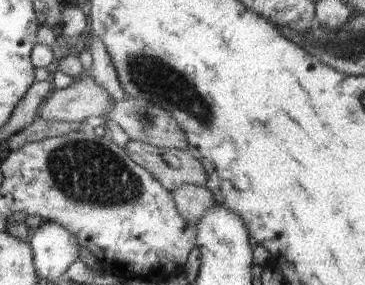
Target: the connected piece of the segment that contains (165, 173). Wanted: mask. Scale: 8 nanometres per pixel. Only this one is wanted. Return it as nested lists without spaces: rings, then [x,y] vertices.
[[[130,141],[126,148],[132,161],[144,167],[169,192],[181,185],[205,186],[205,167],[186,150],[162,148]]]

